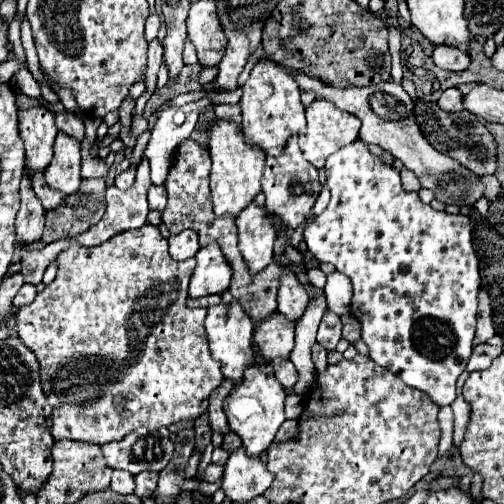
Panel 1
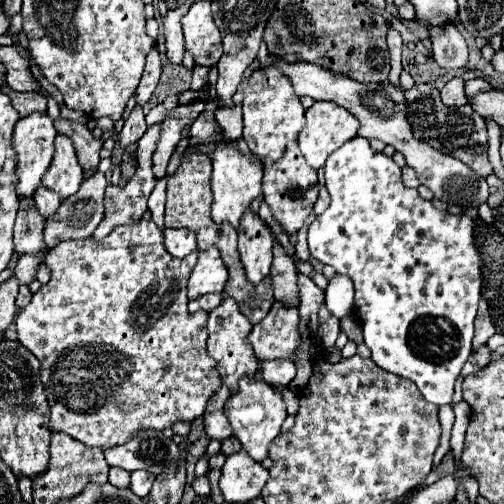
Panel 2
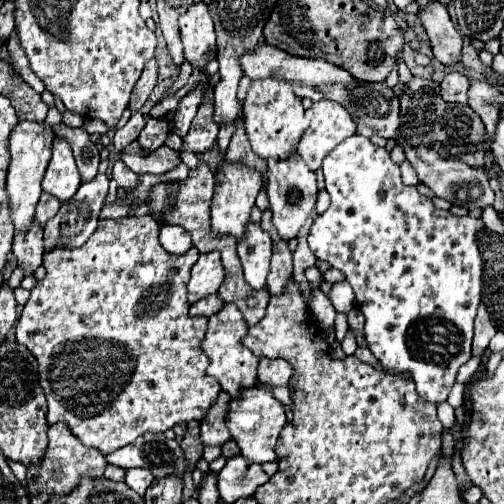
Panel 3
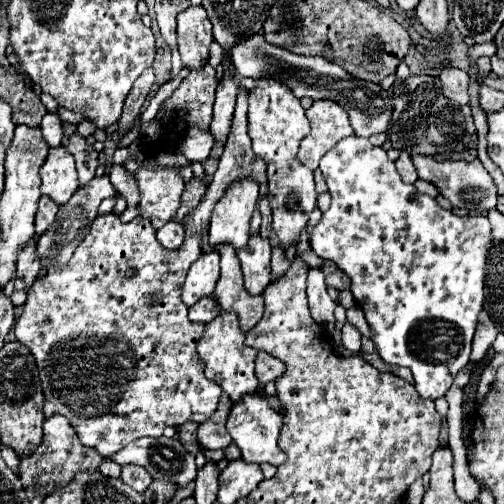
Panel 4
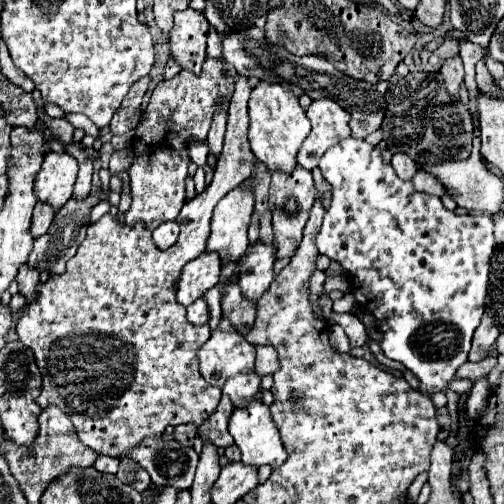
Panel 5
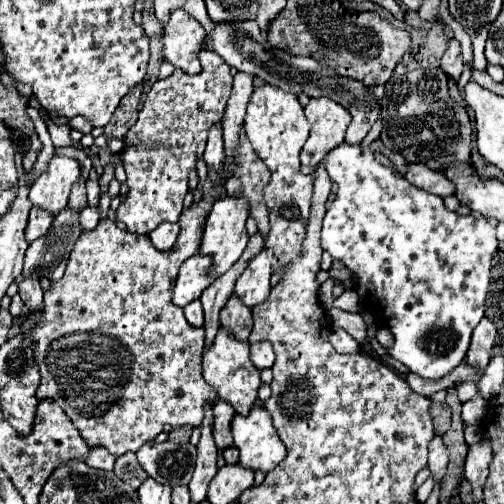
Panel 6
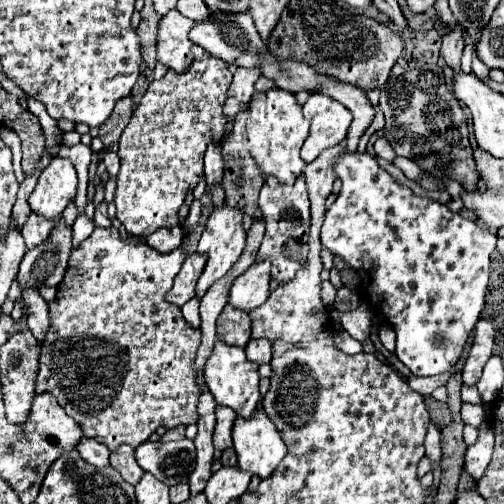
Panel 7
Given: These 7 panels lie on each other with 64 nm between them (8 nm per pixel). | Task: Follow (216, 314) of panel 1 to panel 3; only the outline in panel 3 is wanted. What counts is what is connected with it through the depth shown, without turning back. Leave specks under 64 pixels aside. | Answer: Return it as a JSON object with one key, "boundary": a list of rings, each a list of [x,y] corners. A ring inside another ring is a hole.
{"boundary":[[[224,304],[224,308],[220,312],[216,312],[214,316],[210,316],[206,340],[202,344],[206,356],[210,358],[208,374],[214,376],[214,378],[218,378],[222,390],[226,390],[232,398],[238,398],[244,388],[256,386],[258,358],[242,344],[242,338],[246,336],[246,332],[248,332],[248,324],[242,318],[240,310],[234,304]]]}

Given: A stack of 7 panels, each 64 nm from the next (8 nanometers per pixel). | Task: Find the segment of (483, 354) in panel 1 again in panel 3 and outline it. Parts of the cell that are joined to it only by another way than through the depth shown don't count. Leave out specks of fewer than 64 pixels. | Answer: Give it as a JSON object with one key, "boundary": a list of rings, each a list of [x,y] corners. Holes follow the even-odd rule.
{"boundary":[[[472,356],[462,368],[460,368],[460,372],[458,372],[458,382],[466,382],[472,374],[476,374],[476,370],[480,368],[480,364],[482,364],[482,358],[480,356]]]}

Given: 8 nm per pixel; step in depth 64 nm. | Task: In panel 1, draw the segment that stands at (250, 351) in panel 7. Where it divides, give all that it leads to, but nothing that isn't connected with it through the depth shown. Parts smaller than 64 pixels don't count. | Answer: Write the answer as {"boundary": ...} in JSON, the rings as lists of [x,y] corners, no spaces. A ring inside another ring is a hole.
{"boundary":[[[280,358],[280,360],[272,360],[272,368],[274,368],[276,378],[280,380],[280,384],[286,390],[292,390],[294,384],[298,382],[298,372],[296,372],[294,364],[288,358]]]}

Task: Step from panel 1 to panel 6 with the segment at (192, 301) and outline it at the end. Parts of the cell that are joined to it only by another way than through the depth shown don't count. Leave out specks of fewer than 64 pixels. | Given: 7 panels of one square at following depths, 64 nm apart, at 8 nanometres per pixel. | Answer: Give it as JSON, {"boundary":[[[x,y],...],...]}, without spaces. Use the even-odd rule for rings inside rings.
{"boundary":[[[200,300],[190,302],[190,304],[184,308],[184,314],[186,314],[186,320],[188,320],[192,326],[202,326],[202,324],[204,324],[204,312],[202,312]]]}

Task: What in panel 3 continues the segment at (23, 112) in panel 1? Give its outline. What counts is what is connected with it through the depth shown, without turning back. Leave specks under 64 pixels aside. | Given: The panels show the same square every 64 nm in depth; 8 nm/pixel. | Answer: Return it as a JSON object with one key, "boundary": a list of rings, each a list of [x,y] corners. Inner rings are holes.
{"boundary":[[[26,120],[26,122],[18,122],[16,128],[10,134],[10,170],[8,170],[8,194],[10,194],[10,208],[12,208],[12,222],[16,230],[24,230],[28,228],[28,224],[32,224],[34,220],[34,208],[38,204],[38,198],[42,194],[42,178],[46,172],[46,166],[50,162],[52,156],[52,140],[54,140],[54,132],[50,126],[46,126],[44,122],[34,122],[34,120]]]}

